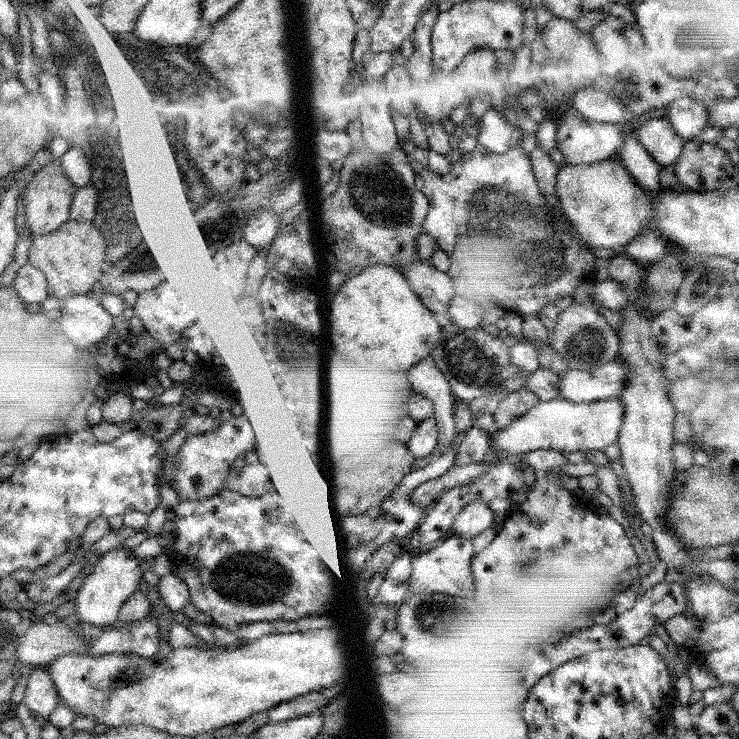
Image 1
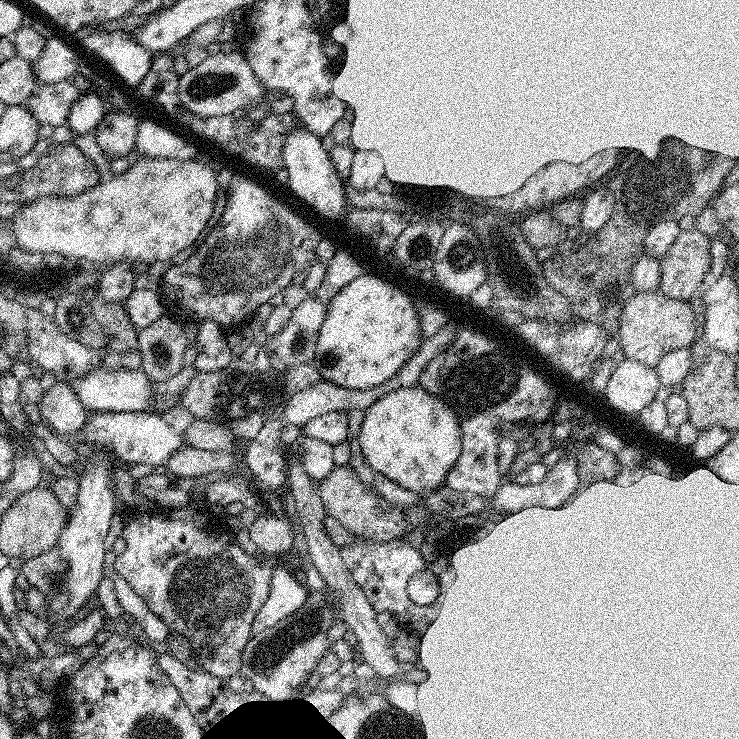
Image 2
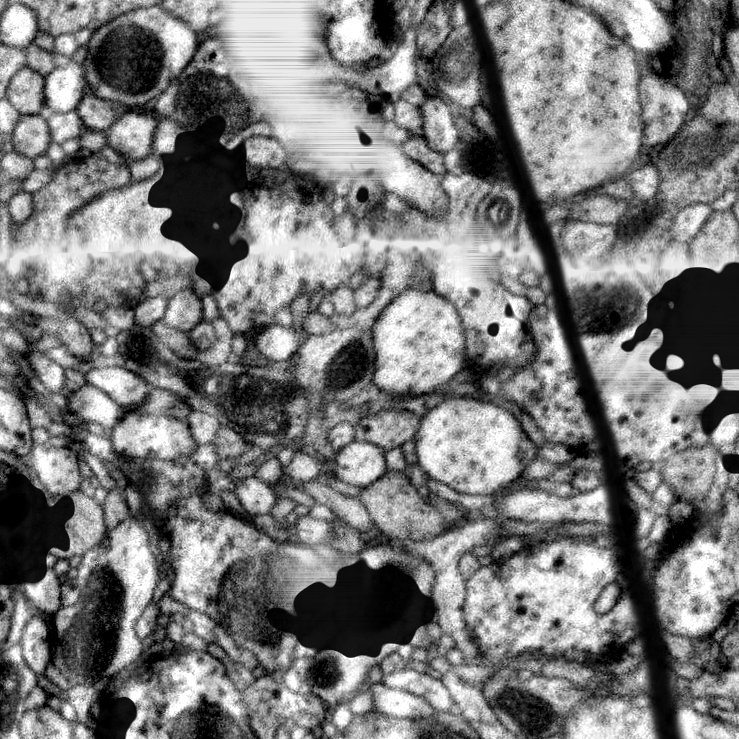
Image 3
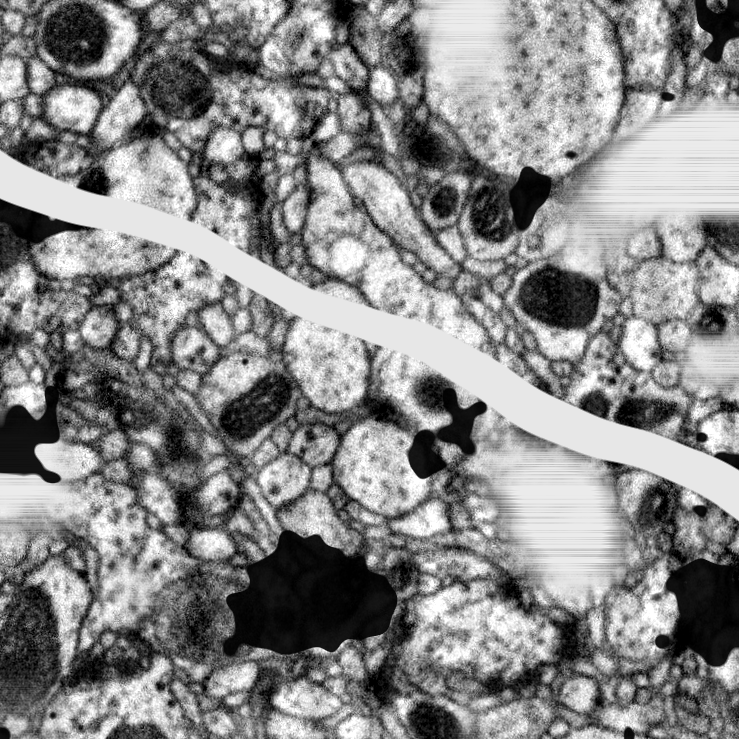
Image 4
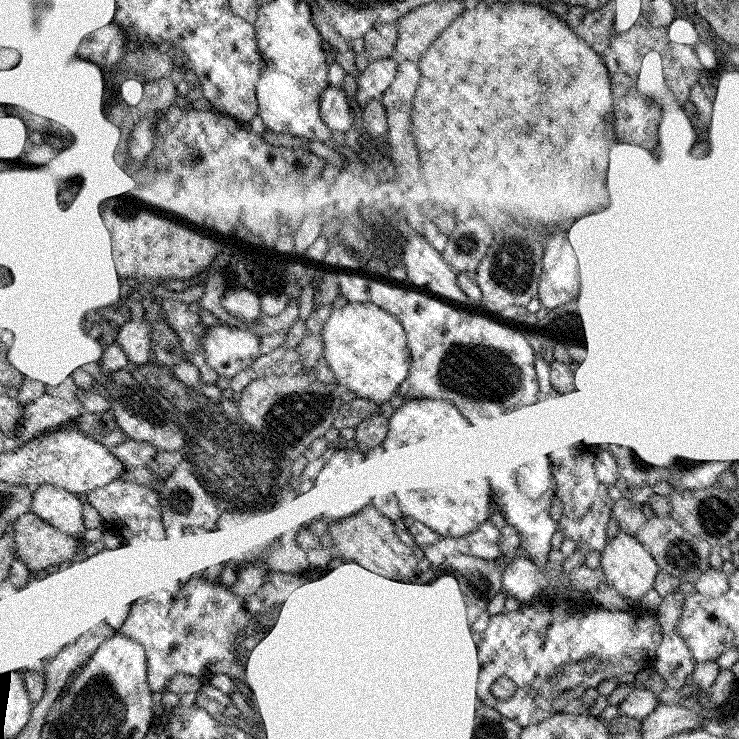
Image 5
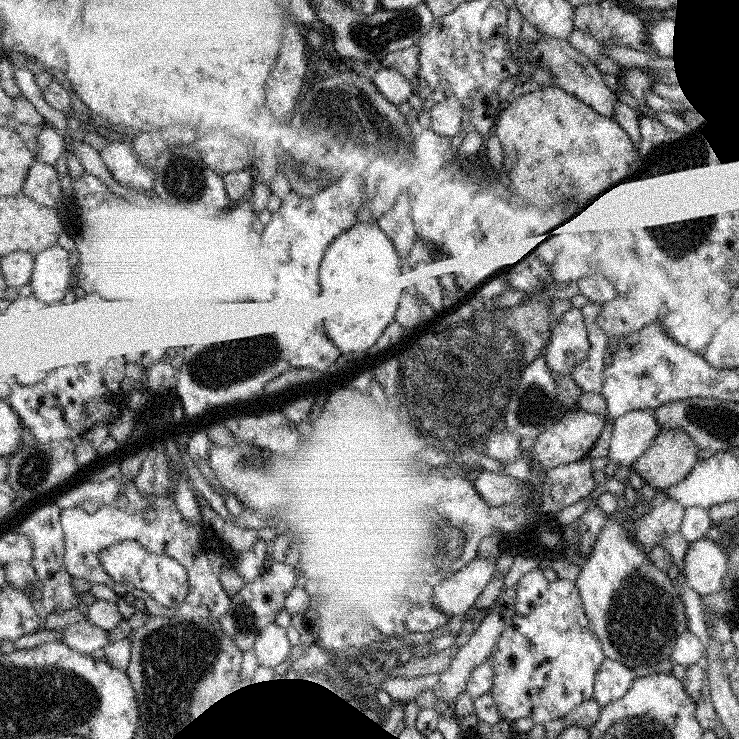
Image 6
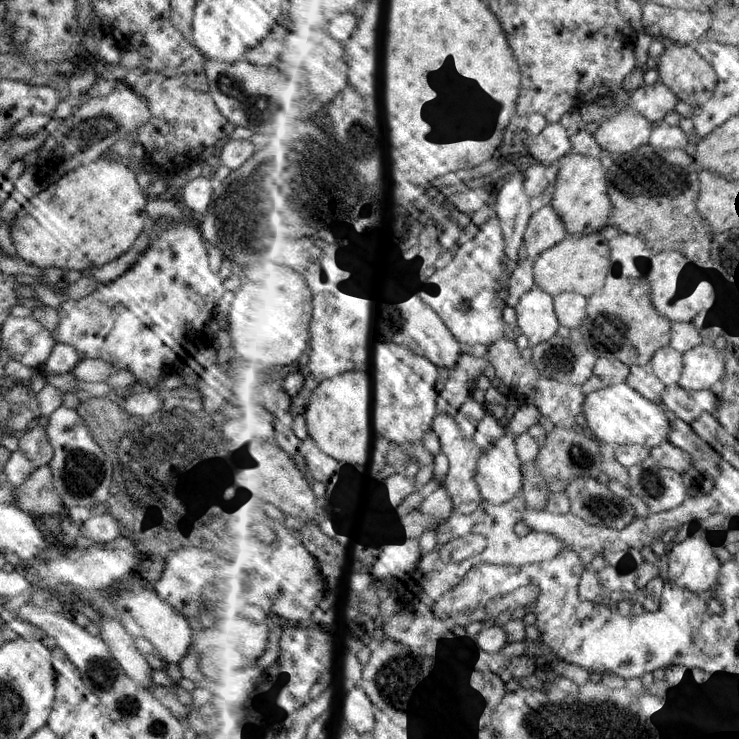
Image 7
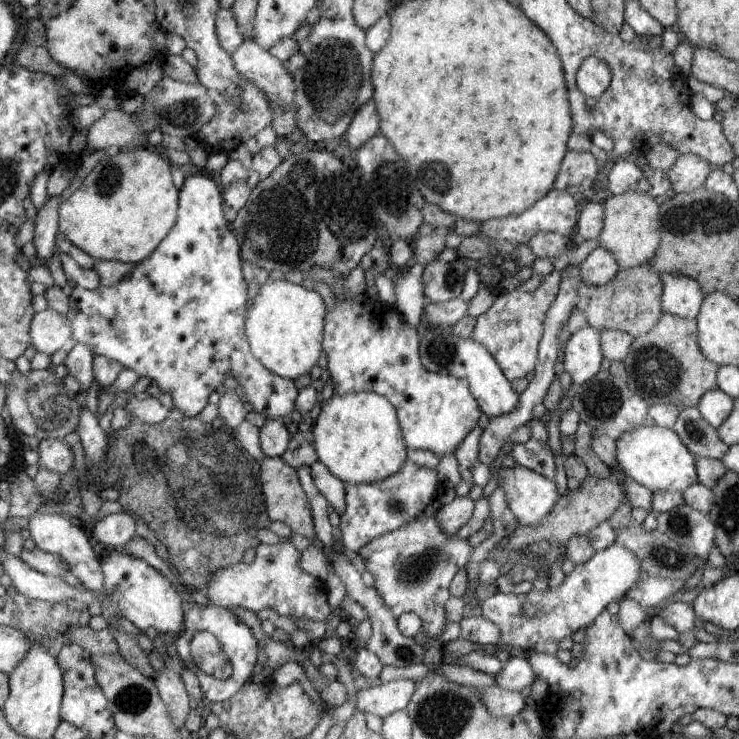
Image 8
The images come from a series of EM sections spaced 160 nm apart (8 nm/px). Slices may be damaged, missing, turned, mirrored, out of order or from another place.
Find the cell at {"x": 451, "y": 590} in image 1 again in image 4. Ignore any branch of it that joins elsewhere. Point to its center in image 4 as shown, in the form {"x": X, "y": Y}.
{"x": 241, "y": 678}

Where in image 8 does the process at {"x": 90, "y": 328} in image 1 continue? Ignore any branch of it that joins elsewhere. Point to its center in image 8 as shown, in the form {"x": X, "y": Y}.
{"x": 583, "y": 358}

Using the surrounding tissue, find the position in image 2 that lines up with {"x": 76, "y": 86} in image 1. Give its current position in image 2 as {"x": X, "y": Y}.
{"x": 715, "y": 163}

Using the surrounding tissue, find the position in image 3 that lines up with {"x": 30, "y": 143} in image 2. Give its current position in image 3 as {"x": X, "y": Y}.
{"x": 65, "y": 152}

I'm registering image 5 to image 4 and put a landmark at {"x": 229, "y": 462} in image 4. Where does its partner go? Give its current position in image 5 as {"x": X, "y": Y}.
{"x": 284, "y": 468}

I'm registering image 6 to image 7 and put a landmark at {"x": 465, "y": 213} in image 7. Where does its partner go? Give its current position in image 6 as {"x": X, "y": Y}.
{"x": 127, "y": 172}

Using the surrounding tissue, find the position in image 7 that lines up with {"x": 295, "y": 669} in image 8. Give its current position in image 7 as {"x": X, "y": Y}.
{"x": 290, "y": 649}

